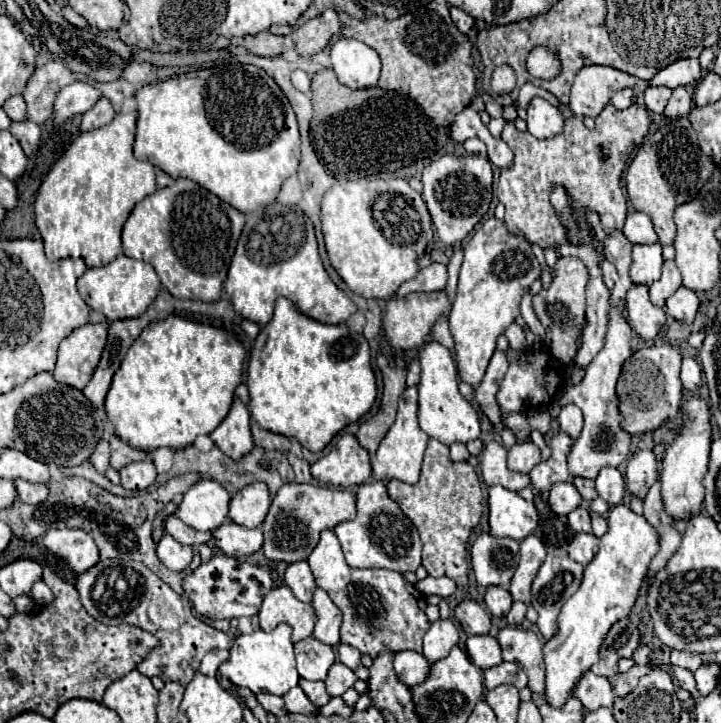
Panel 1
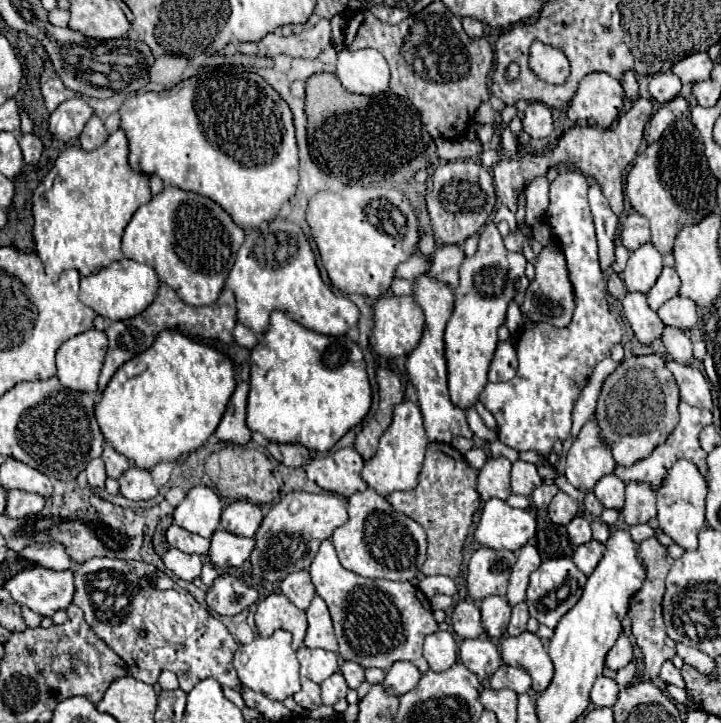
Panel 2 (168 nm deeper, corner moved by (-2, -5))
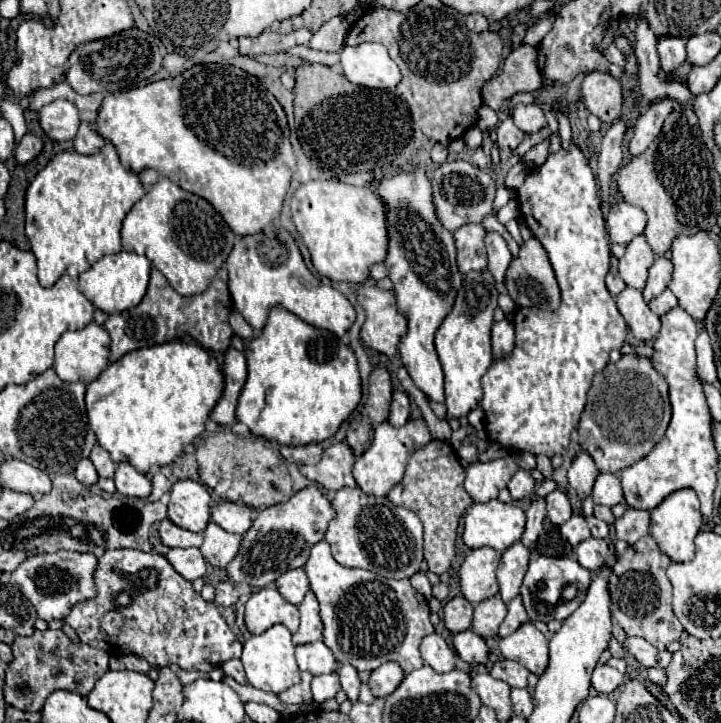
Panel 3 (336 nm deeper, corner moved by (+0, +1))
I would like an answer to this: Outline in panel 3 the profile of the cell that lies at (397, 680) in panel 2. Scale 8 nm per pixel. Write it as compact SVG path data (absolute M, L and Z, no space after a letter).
M389 662L389 664L381 664L381 668L371 672L369 678L369 688L373 692L373 696L389 696L391 692L395 692L395 688L403 682L405 672L397 662Z

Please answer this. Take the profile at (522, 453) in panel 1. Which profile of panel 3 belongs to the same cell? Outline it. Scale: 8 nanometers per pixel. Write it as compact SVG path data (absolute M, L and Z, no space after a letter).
M517 470L509 482L509 492L513 496L513 500L521 500L525 496L531 496L535 492L535 478L531 476L531 472L527 470Z

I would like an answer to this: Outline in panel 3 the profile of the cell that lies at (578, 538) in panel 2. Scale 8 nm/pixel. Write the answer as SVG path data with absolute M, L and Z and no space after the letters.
M573 514L563 526L561 526L561 534L569 540L571 546L577 546L579 542L587 540L591 534L589 534L589 526L587 526L587 520L585 516L581 514Z

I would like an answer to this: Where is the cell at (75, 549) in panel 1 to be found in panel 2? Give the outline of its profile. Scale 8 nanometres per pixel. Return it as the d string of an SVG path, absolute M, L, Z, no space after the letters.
M61 544L55 546L27 546L19 552L21 558L41 564L51 570L67 570L73 566L73 560L67 556L65 548Z

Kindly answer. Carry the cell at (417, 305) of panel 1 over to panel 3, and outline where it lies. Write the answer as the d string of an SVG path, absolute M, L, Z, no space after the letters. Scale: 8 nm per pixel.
M365 282L359 286L357 302L367 314L367 320L361 328L361 340L369 348L393 356L407 332L407 316L397 310L395 294Z

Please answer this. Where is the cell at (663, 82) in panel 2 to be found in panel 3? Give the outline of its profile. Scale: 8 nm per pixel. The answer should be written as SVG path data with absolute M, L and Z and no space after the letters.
M663 36L657 44L657 52L661 60L661 72L673 74L685 62L685 40Z

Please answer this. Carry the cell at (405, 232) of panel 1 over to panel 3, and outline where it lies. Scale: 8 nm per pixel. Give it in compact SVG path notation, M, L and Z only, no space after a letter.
M311 180L291 198L293 222L311 252L315 270L335 282L361 284L369 280L371 266L387 258L389 232L385 200L371 188L333 180Z

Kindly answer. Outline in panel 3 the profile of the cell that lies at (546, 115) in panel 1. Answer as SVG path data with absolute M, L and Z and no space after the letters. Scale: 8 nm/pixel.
M539 102L517 104L515 110L513 110L513 122L523 132L537 132L547 124L545 110L543 110L543 106Z

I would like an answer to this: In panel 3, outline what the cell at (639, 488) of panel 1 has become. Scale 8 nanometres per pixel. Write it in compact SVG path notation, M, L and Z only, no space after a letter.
M627 506L625 514L615 520L617 538L629 544L637 542L641 536L649 534L649 510L637 510Z

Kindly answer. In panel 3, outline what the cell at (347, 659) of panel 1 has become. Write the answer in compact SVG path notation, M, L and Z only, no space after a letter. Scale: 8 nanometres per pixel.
M343 664L339 668L339 676L341 676L341 688L345 690L347 698L351 702L357 702L357 698L359 698L359 686L361 686L359 672L351 664Z

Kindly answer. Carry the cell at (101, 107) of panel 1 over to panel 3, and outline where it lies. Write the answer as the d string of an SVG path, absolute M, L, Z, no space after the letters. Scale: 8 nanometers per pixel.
M81 122L79 132L77 132L77 136L75 136L75 142L73 142L73 148L75 148L79 154L93 154L93 152L97 152L103 144L105 144L105 138L95 130L93 124L91 124L91 122Z

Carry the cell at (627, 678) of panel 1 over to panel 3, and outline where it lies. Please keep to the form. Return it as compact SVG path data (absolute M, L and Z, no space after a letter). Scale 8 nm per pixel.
M647 534L627 546L627 550L617 558L609 578L613 620L625 630L627 636L645 638L659 650L665 650L671 640L679 640L683 632L679 620L671 612L671 582L665 576L669 562L669 556L665 556L653 536Z

